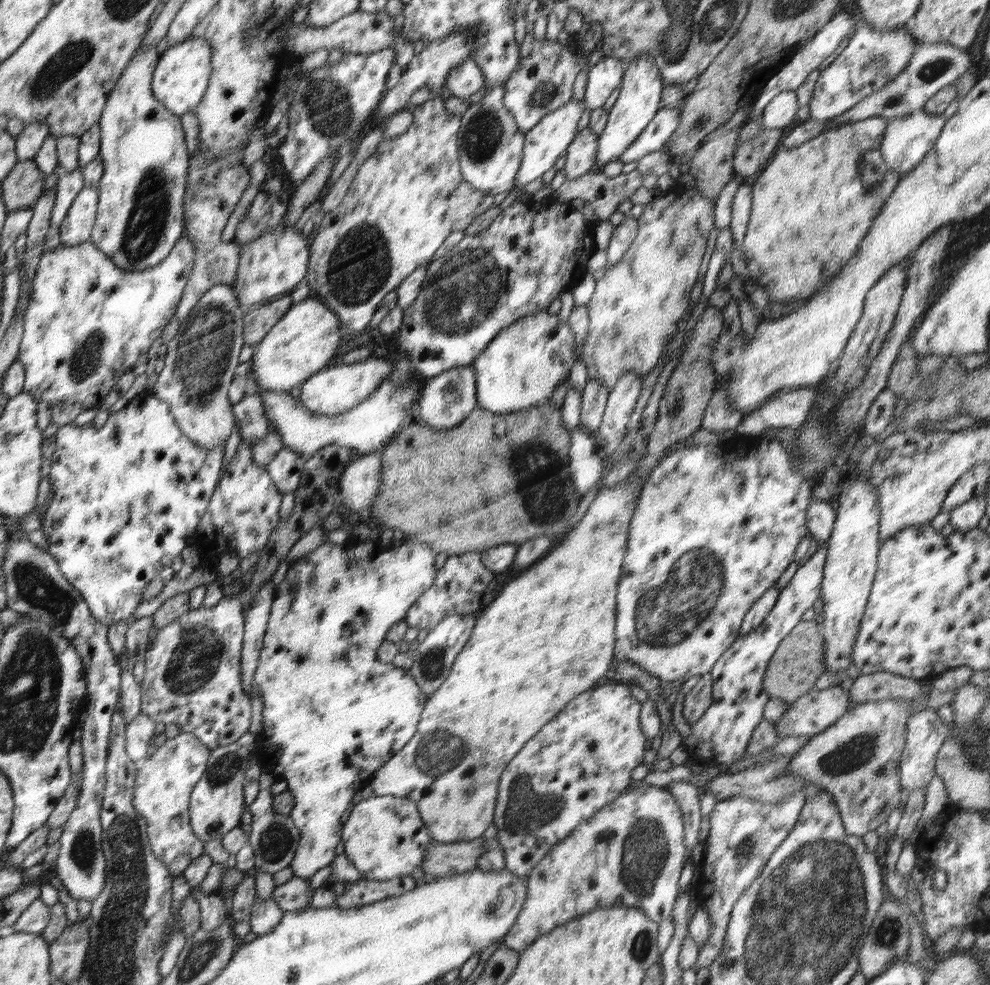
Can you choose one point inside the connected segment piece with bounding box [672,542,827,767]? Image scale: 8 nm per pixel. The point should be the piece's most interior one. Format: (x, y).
(721, 735)

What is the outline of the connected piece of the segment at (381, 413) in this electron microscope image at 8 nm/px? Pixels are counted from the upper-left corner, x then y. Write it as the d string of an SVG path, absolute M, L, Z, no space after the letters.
M390 377L380 383L370 396L353 409L330 416L310 412L298 398L292 397L288 392L258 392L254 382L250 381L250 383L249 394L261 397L265 417L268 422L271 422L271 429L281 436L282 446L301 454L306 461L318 450L330 444L357 450L359 454L364 455L380 451L394 439L403 425L415 419L416 406L421 394L420 384L416 380L408 381L403 387L397 380Z

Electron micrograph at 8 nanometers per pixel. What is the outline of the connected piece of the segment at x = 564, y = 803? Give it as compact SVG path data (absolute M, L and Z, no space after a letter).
M606 681L600 687L594 686L574 697L506 765L499 780L493 824L497 828L496 839L505 853L505 868L512 874L528 875L554 846L631 784L632 770L643 764L646 750L647 738L639 723L641 707L628 683Z

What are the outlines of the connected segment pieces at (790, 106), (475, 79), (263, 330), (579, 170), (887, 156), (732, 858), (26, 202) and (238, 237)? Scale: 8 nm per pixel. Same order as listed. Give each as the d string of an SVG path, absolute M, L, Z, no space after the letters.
M794 91L780 92L774 96L762 113L762 126L766 129L784 129L803 114Z
M469 58L450 71L445 90L450 90L456 98L473 101L481 96L484 86L483 70Z
M285 296L246 313L245 342L255 347L292 305L292 300Z
M588 127L577 132L566 149L566 165L563 170L568 180L574 180L594 170L598 154L597 139L598 136Z
M916 111L904 117L884 120L886 120L886 131L878 149L884 158L884 164L888 166L888 171L900 174L900 176L911 172L924 160L947 122L942 115L925 111Z
M798 791L780 802L766 806L748 797L732 797L717 801L709 814L710 832L703 859L701 875L695 886L699 908L709 912L712 928L707 941L700 946L695 968L709 967L722 948L729 918L741 894L760 876L776 848L790 834L806 800L806 791Z
M34 160L18 161L16 167L1 181L6 210L33 208L42 194L42 186L44 176Z
M260 192L238 223L233 241L244 245L254 241L270 227L278 226L287 211L287 203L273 193Z

